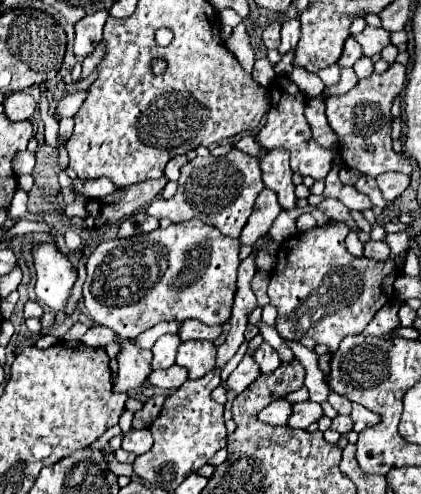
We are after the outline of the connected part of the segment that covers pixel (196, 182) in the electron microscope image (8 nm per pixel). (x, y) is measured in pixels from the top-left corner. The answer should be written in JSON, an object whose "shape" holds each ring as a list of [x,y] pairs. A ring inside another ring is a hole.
{"shape":[[[233,148],[229,154],[221,158],[197,156],[195,160],[189,160],[181,168],[177,184],[179,184],[177,194],[171,200],[155,198],[145,212],[157,220],[169,218],[171,222],[185,222],[191,218],[199,218],[205,220],[205,224],[213,224],[229,238],[239,238],[247,218],[253,212],[255,198],[263,190],[261,168],[257,160],[237,148]]]}

